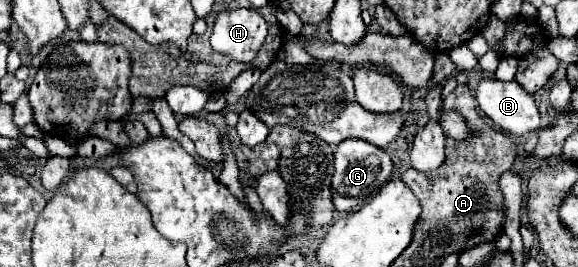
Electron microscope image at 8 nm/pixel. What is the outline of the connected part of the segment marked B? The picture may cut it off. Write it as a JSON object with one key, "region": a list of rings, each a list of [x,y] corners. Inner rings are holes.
{"region":[[[481,79],[477,87],[479,109],[503,131],[513,137],[523,137],[537,131],[541,115],[529,93],[517,81],[501,83],[497,79]]]}

